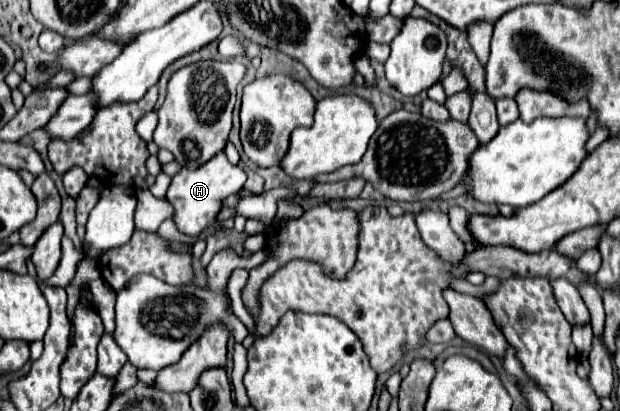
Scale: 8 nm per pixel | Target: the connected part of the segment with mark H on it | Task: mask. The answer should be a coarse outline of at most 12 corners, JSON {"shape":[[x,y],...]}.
{"shape":[[224,151],[172,179],[178,231],[200,235],[246,183]]}

